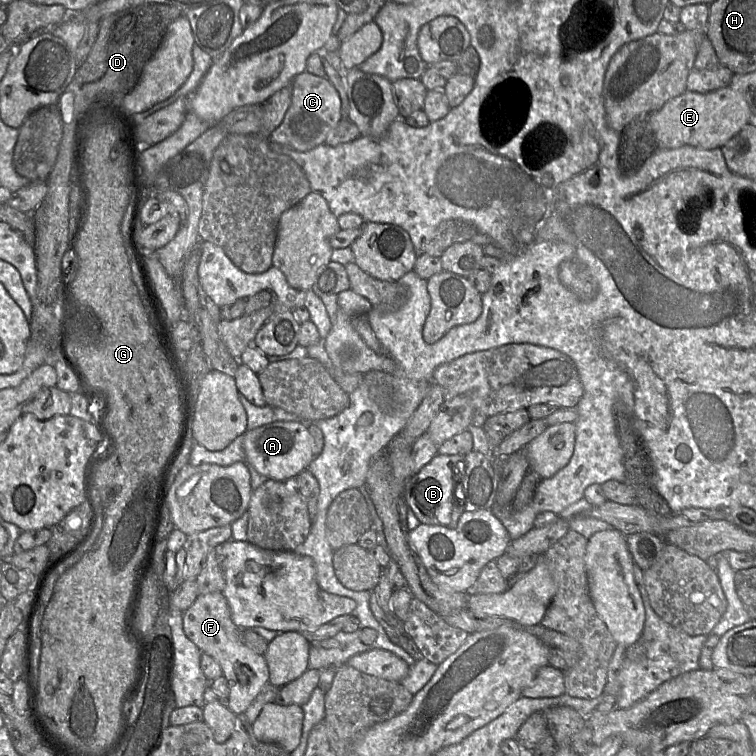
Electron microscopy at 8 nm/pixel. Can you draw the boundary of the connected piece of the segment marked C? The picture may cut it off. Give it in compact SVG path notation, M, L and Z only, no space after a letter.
M304 71L292 81L290 107L281 124L270 133L269 142L275 142L299 152L307 152L324 144L342 119L341 100L332 83L326 77L318 77Z

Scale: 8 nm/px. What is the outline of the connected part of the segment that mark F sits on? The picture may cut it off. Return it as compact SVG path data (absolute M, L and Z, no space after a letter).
M222 592L200 594L183 613L184 632L200 649L214 657L223 669L230 687L228 708L242 715L261 689L269 682L269 668L264 655L254 652L243 642L243 630L231 618L228 601Z

